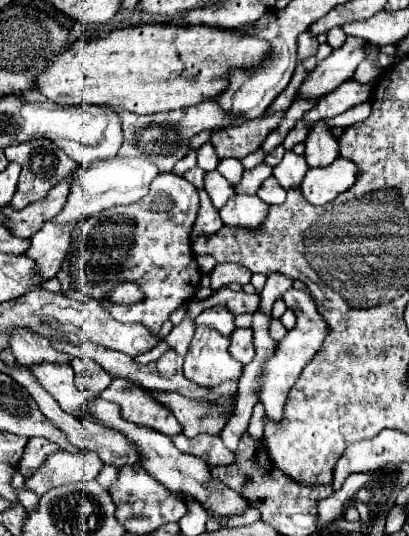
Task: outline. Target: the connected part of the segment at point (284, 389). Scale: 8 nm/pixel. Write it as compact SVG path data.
M290 288L282 294L282 300L286 302L288 308L292 308L296 312L296 328L290 330L284 340L278 344L274 356L264 364L264 374L262 374L262 386L260 386L260 402L266 408L266 414L270 420L282 422L284 420L284 402L286 396L290 392L290 388L294 386L296 378L300 376L300 372L304 370L304 366L312 360L312 356L320 350L326 334L328 334L328 324L320 318L320 312L316 308L314 298L308 292L300 292L296 288Z

